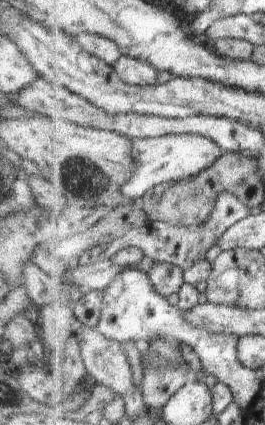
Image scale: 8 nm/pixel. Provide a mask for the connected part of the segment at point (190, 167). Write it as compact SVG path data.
M192 133L141 138L133 141L134 158L138 166L134 176L124 185L124 194L133 202L140 202L149 190L158 185L197 177L202 171L213 167L225 153L214 139Z

